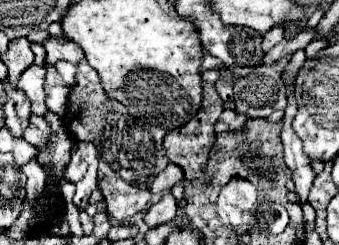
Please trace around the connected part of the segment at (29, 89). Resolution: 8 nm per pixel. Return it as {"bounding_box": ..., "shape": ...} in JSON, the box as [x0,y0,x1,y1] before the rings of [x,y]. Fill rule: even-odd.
{"bounding_box":[17,65,47,115],"shape":[[[31,65],[19,77],[19,85],[17,85],[31,99],[31,111],[37,113],[37,115],[45,115],[47,113],[45,93],[43,93],[43,81],[45,81],[45,67]]]}

